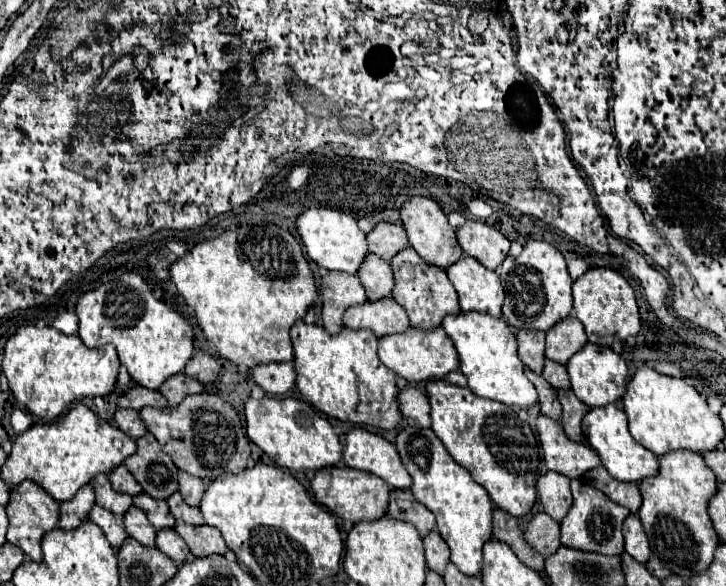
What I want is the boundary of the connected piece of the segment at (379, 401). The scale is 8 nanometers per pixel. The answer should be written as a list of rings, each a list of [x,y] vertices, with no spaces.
[[[299,320],[291,328],[291,342],[295,350],[297,388],[317,410],[341,422],[373,426],[379,430],[393,430],[401,424],[403,414],[397,402],[397,376],[381,364],[377,336],[371,330],[343,328],[337,336],[331,336],[323,326],[311,326]]]

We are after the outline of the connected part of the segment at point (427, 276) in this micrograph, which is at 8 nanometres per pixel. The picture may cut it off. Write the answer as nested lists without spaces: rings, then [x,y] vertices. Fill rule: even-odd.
[[[405,248],[391,260],[393,272],[395,272],[395,288],[393,288],[393,300],[401,304],[407,310],[407,316],[411,320],[413,328],[419,330],[433,330],[439,328],[443,318],[449,314],[459,314],[459,302],[457,292],[453,284],[447,278],[447,272],[423,262],[419,254],[415,254],[413,248]]]

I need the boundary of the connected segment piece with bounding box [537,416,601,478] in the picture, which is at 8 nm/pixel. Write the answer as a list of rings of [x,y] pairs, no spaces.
[[[547,416],[537,418],[537,430],[543,444],[543,458],[549,470],[567,478],[581,478],[585,472],[601,464],[601,458],[593,448],[573,442],[563,434],[561,424]]]

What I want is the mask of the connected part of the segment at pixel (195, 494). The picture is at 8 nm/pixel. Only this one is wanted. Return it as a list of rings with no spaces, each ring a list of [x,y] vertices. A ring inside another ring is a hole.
[[[179,472],[179,492],[189,506],[199,506],[203,490],[207,490],[207,484],[201,478],[195,478],[187,472]]]

